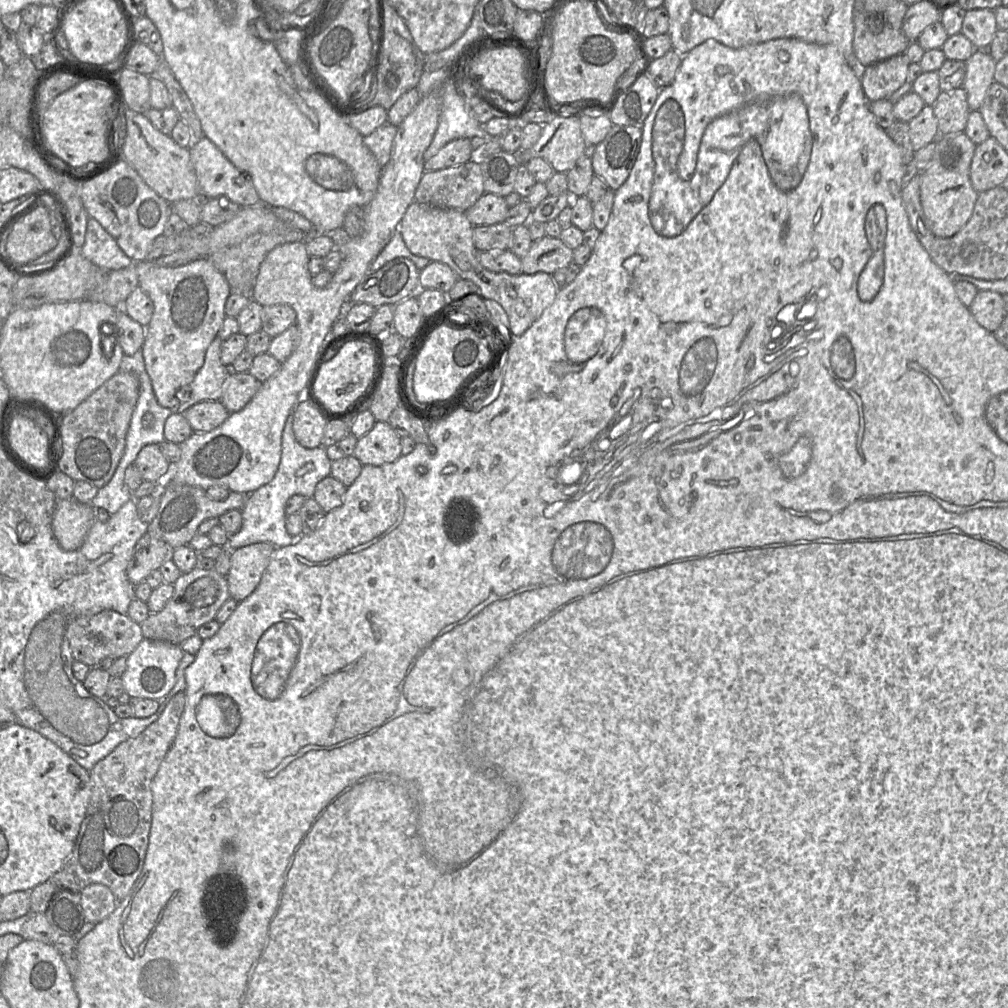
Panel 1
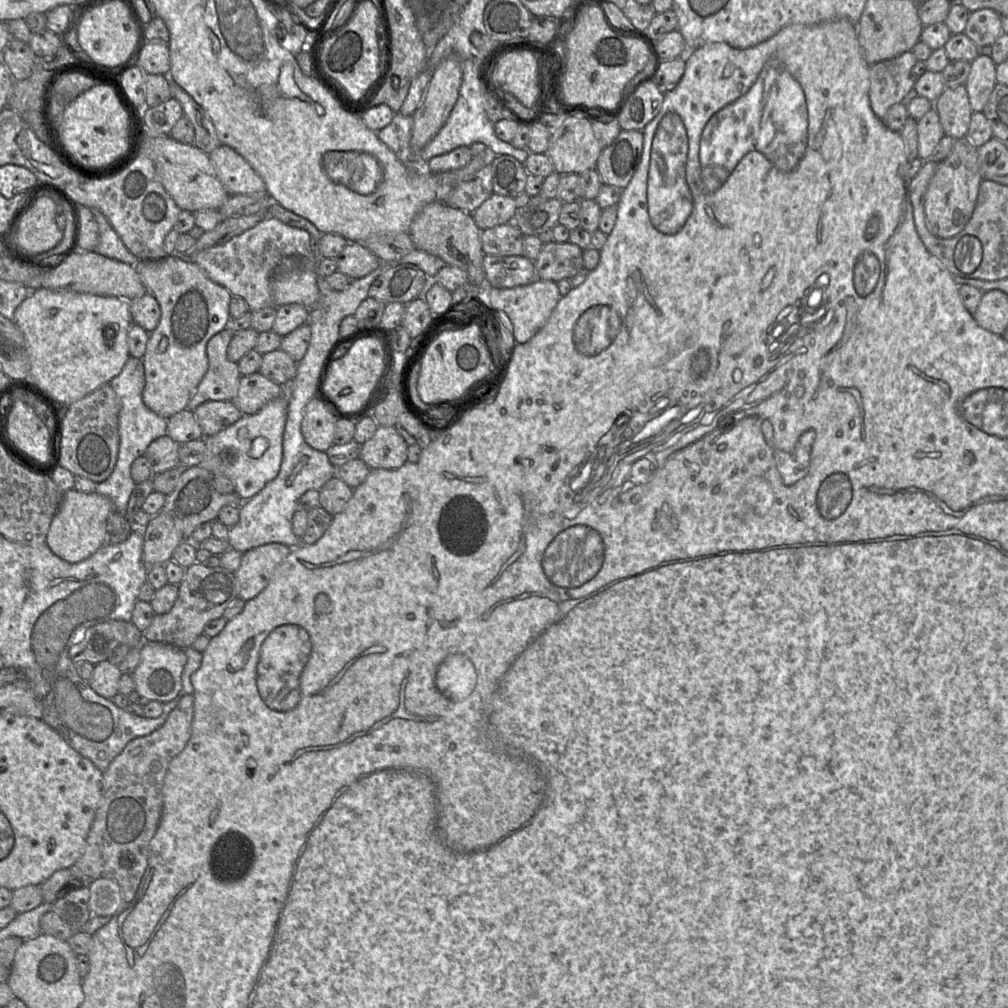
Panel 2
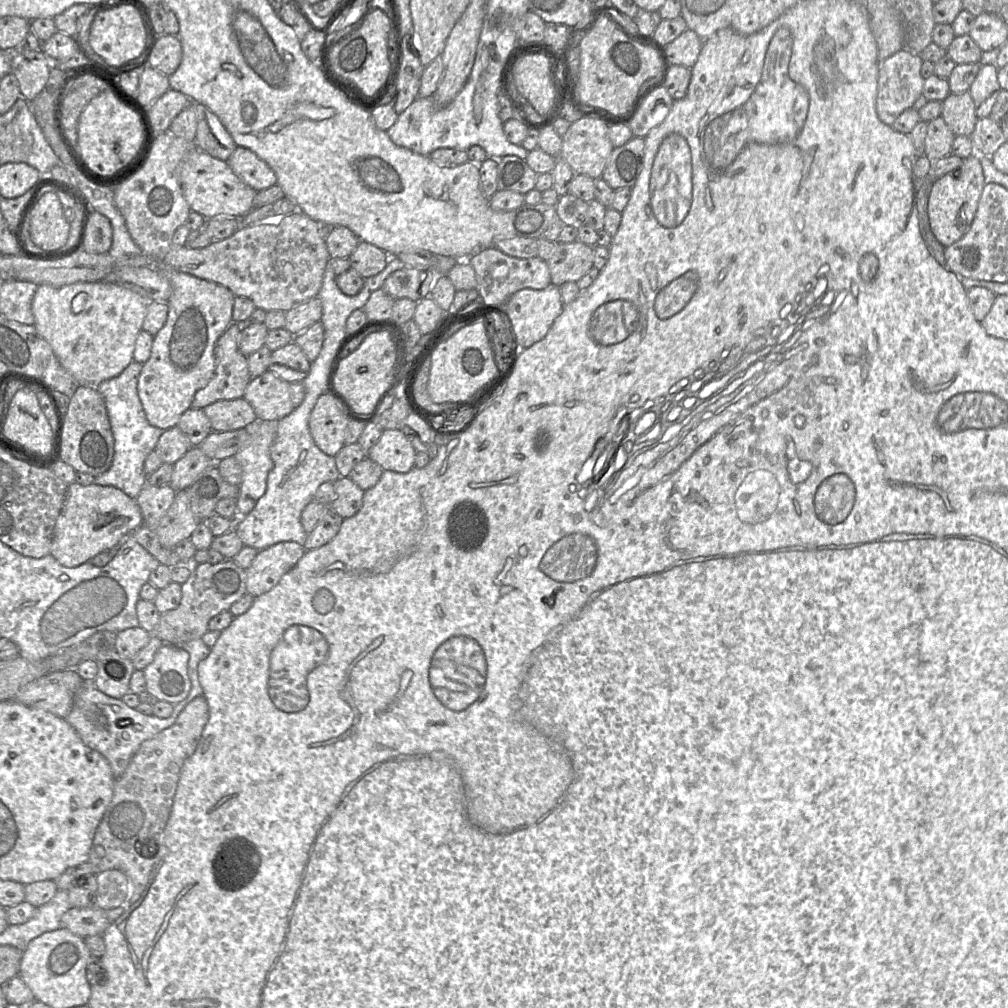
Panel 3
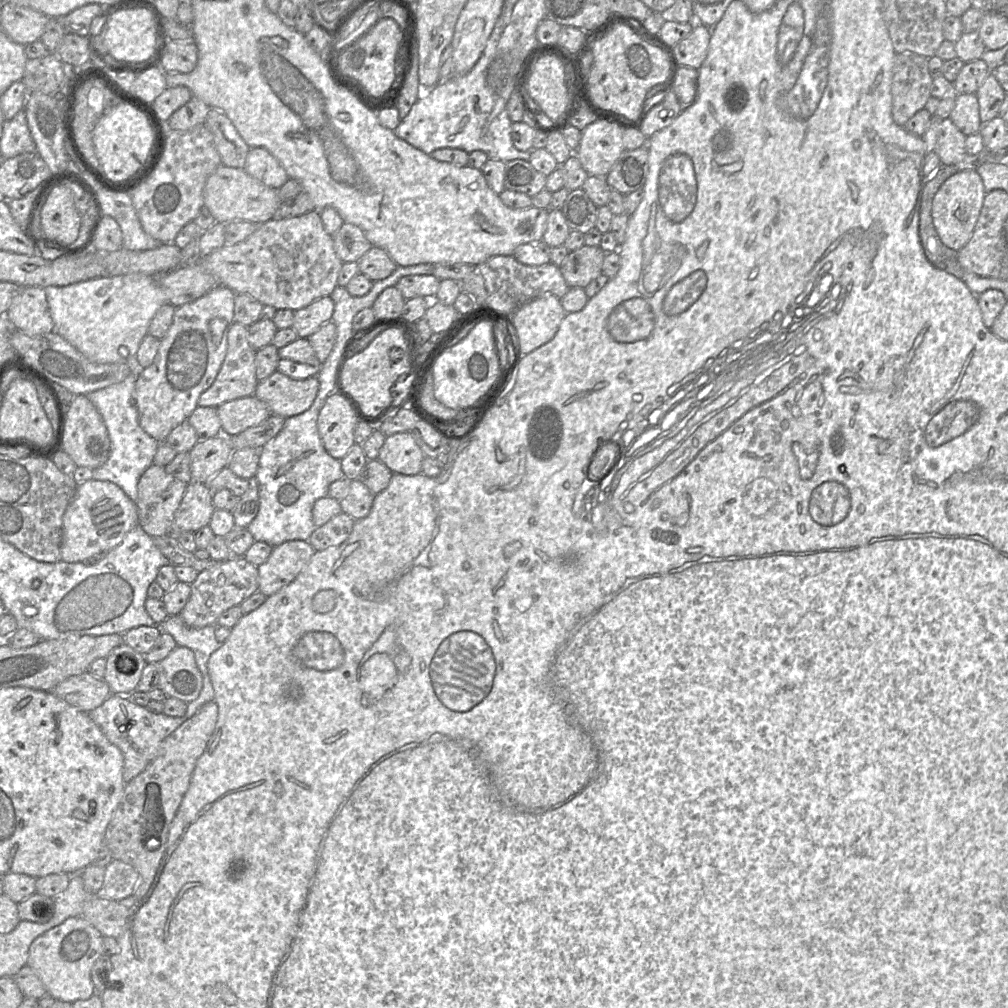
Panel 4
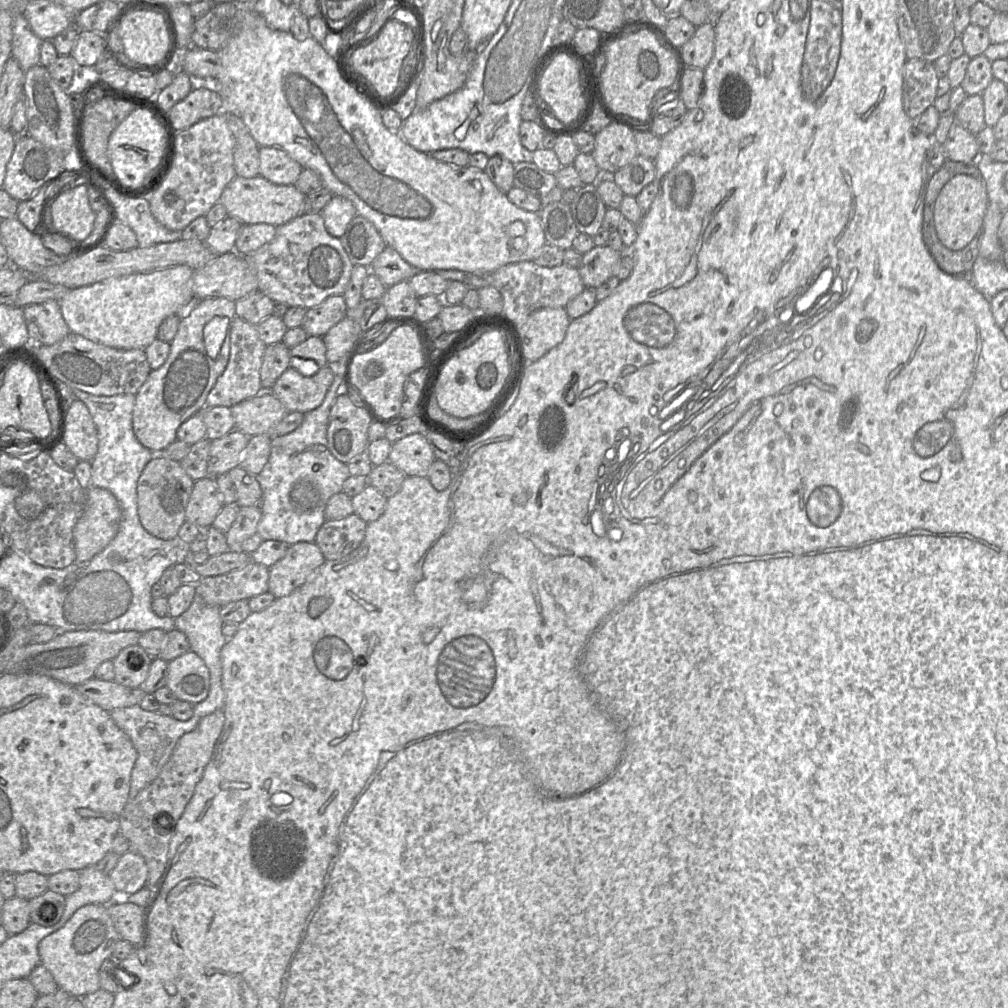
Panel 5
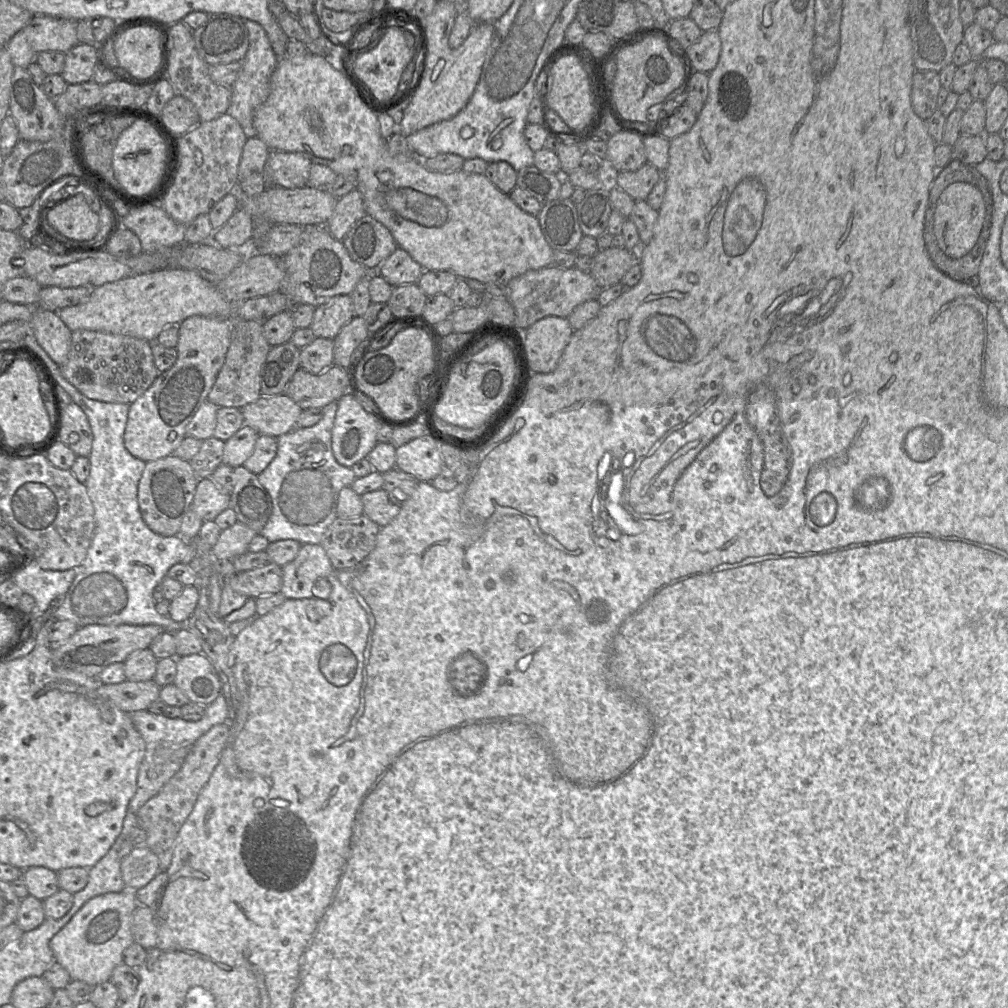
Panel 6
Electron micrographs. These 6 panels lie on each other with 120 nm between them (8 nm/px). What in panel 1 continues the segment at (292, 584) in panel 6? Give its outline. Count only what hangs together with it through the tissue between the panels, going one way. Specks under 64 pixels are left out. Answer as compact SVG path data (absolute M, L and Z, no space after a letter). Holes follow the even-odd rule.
M268 542L230 550L230 570L226 576L230 598L240 602L256 589L274 550L275 546Z

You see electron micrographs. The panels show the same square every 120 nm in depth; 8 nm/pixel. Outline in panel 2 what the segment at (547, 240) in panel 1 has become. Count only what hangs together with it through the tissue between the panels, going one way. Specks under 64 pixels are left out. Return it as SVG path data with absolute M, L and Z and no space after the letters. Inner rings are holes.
M569 241L545 243L534 264L539 279L571 279L584 268L583 250Z

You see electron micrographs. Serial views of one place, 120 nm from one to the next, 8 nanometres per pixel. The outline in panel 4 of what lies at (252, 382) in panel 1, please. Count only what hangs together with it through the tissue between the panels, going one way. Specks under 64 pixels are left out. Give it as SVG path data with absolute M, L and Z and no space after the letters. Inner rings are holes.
M277 370L258 381L254 395L268 405L272 414L287 418L308 410L319 386L317 376L296 379Z

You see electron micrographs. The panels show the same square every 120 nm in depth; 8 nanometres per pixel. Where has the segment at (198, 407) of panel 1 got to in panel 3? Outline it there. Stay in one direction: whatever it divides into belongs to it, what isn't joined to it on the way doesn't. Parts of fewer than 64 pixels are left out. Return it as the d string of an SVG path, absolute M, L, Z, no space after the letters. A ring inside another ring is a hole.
M243 397L219 400L200 409L203 409L210 420L214 432L241 429L257 419L254 408Z

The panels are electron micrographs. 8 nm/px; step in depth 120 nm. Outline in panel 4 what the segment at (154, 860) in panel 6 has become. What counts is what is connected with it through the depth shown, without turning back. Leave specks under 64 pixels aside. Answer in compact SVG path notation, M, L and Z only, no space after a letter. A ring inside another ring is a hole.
M112 860L105 867L104 882L97 897L120 901L133 895L139 881L139 874L129 864Z

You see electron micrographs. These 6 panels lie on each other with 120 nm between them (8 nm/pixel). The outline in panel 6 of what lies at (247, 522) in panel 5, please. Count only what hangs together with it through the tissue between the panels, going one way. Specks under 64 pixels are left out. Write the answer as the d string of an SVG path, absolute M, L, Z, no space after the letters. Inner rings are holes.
M237 521L233 526L220 532L213 546L213 555L218 560L231 559L248 551L248 546L257 533Z

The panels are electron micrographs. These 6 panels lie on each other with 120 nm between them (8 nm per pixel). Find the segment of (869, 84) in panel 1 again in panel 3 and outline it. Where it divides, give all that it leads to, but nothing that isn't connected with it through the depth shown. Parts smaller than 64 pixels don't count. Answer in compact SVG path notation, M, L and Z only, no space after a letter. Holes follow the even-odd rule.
M906 48L879 62L876 112L883 123L891 126L896 118L903 111L912 108L922 95L925 80L921 75L922 63L919 54Z

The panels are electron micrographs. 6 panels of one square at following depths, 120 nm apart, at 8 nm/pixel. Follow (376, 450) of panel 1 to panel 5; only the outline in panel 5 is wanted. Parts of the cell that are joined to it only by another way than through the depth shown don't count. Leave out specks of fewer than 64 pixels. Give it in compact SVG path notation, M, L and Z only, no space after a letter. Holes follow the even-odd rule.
M422 431L391 443L389 462L407 476L428 477L429 470L436 458Z

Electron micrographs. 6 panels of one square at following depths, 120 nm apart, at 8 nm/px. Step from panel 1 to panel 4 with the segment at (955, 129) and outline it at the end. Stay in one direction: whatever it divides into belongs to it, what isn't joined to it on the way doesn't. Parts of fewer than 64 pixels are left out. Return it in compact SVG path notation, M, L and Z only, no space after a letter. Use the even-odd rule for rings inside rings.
M976 94L956 95L955 105L949 118L965 136L977 134L982 122Z

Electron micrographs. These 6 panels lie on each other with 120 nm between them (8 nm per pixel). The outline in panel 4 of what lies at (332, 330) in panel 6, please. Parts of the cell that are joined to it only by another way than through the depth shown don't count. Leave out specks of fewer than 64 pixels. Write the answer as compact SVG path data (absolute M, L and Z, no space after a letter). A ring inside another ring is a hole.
M324 296L308 306L294 311L292 328L298 337L308 338L322 325L332 321L334 301L330 296Z

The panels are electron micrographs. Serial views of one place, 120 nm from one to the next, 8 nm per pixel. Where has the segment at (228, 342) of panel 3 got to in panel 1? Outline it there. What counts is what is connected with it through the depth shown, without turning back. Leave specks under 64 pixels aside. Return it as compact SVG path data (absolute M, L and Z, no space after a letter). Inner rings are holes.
M216 336L207 348L204 364L189 385L191 393L184 394L178 411L184 411L196 403L206 400L219 400L223 393L224 382L231 368L224 365L220 358L223 340Z

